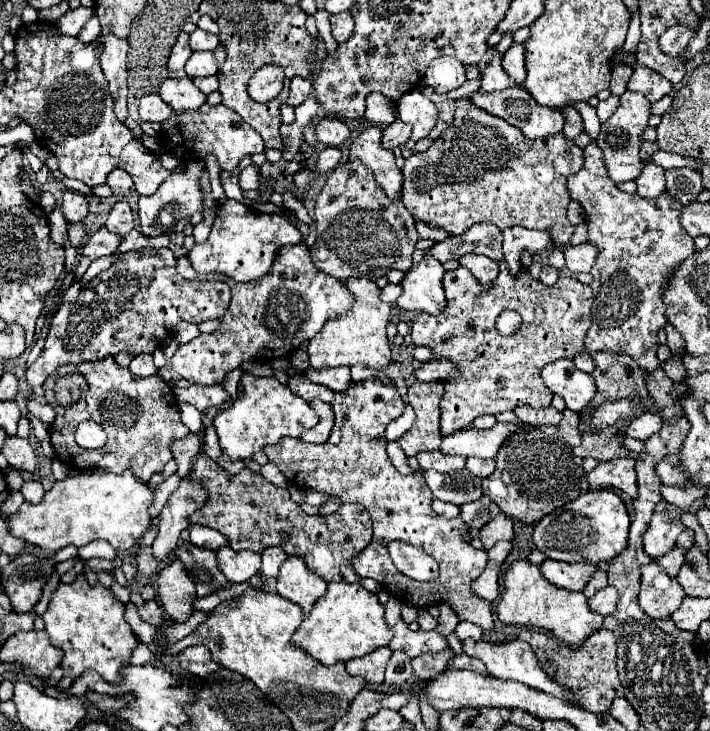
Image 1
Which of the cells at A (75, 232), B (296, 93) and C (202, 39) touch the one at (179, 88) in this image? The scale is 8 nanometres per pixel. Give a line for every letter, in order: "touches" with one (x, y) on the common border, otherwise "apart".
A: apart
B: apart
C: apart

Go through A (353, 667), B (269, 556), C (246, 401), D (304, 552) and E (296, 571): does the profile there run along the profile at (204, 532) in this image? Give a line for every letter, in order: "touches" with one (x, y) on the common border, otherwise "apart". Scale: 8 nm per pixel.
A: apart
B: apart
C: apart
D: touches (213, 529)
E: apart

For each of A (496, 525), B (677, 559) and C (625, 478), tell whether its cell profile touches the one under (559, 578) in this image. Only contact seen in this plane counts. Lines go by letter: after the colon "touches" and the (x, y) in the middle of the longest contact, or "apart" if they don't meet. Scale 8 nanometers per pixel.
A: apart
B: apart
C: apart

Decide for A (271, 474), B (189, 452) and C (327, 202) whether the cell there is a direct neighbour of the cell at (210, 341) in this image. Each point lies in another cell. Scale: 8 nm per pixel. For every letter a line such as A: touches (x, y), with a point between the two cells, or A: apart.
A: apart
B: apart
C: touches (319, 270)

